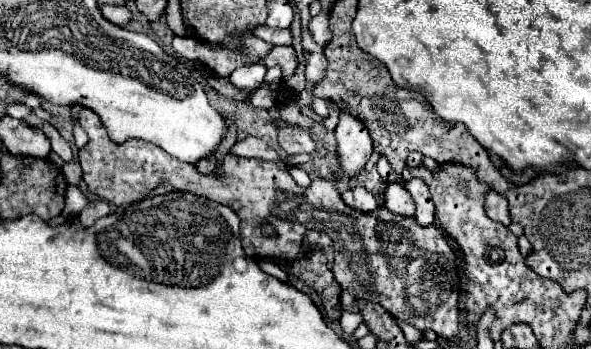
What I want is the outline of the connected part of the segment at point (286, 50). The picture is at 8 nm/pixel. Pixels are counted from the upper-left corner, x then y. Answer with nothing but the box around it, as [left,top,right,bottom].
[259,45,297,77]

